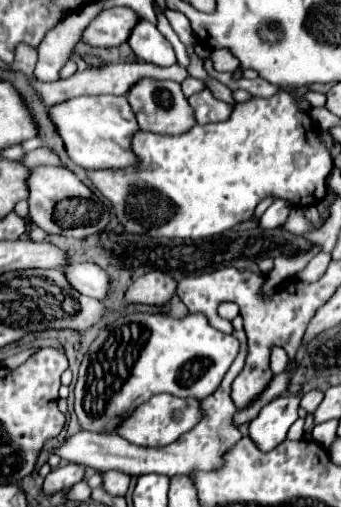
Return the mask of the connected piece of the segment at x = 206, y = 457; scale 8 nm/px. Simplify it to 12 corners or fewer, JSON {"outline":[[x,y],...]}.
{"outline":[[234,360],[206,416],[170,446],[118,434],[76,432],[54,450],[100,474],[176,476],[212,470],[242,438],[230,384]]}

